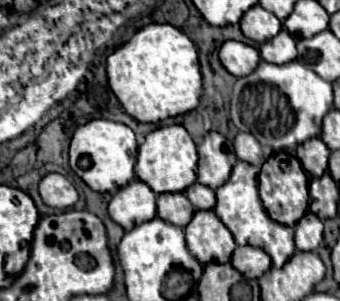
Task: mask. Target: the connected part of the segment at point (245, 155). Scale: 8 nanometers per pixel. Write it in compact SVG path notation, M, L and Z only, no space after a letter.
M238 133L234 139L234 151L240 161L252 163L256 167L260 167L266 161L262 155L262 147L252 133Z

